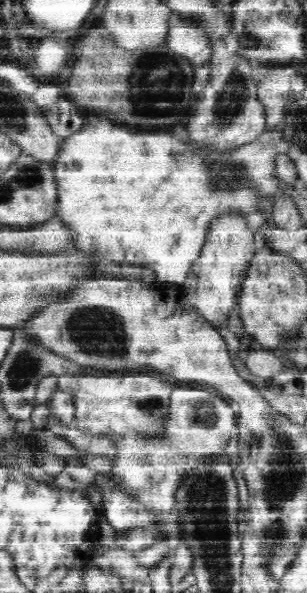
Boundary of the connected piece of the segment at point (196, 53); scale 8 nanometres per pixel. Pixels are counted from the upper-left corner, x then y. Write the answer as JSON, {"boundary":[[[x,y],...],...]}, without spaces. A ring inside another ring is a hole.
{"boundary":[[[181,20],[178,26],[172,27],[170,37],[167,39],[167,45],[172,48],[177,54],[180,54],[186,59],[190,59],[192,67],[202,67],[208,61],[208,43],[204,43],[204,37],[200,35],[199,29],[195,29],[195,25]]]}

